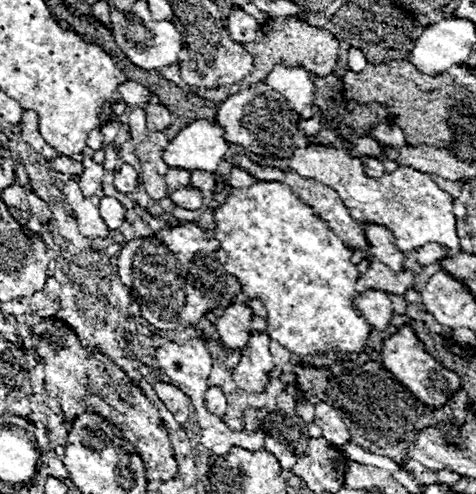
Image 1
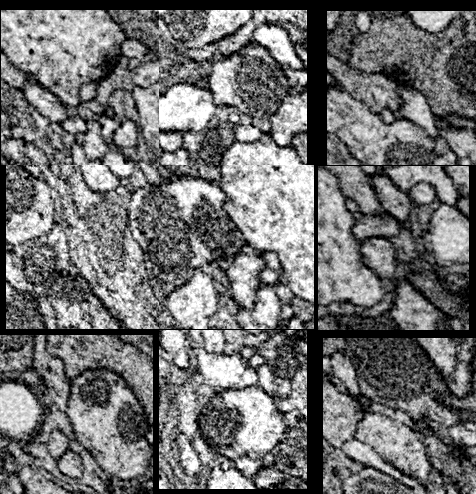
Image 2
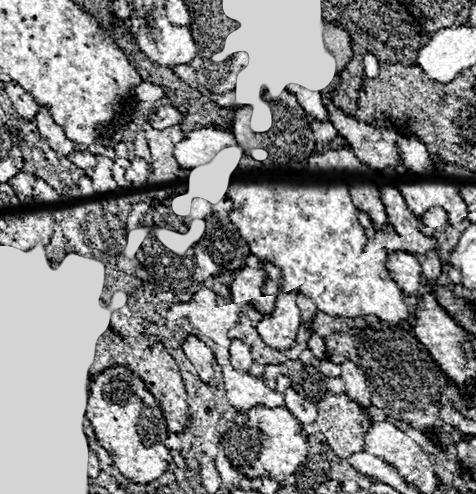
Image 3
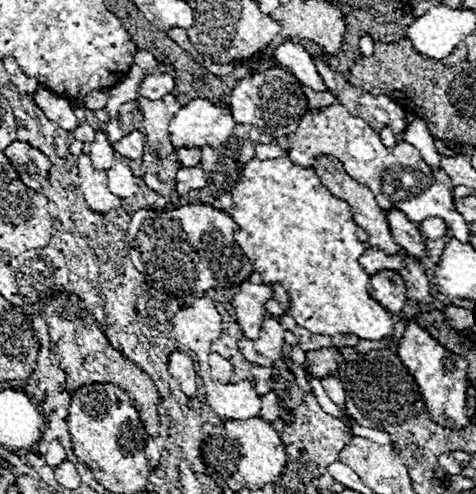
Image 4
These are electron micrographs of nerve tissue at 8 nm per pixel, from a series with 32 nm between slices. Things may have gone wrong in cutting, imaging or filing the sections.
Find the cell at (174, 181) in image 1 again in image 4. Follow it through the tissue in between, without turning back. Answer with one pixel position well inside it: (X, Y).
(190, 158)

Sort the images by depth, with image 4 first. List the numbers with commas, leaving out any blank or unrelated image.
4, 2, 3, 1

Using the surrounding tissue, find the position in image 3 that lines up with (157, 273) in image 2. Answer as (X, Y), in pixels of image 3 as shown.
(153, 287)

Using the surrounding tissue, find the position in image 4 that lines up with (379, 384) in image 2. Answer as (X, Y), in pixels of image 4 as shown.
(368, 407)

